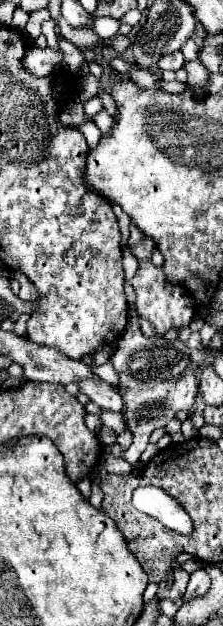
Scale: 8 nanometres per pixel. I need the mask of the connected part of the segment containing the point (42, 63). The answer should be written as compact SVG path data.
M33 47L29 49L29 53L25 53L25 71L33 73L33 77L45 77L51 73L51 69L61 65L61 59L63 51L53 51L49 47Z

